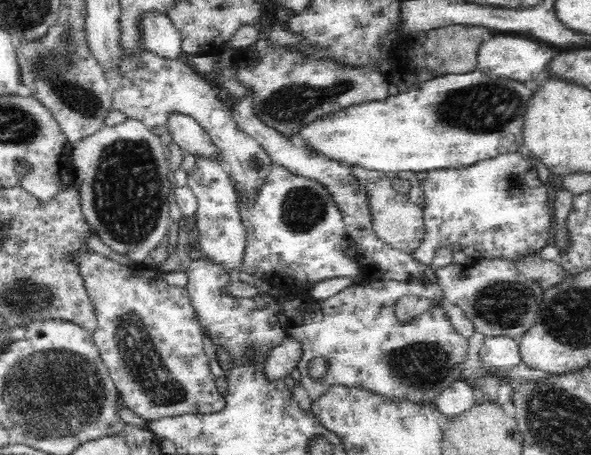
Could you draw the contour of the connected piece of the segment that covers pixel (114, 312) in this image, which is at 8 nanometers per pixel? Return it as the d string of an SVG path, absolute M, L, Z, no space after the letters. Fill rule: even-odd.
M94 252L80 260L80 268L97 317L93 339L118 388L121 402L146 421L192 412L216 412L226 406L225 396L216 386L217 377L212 374L210 359L202 345L206 329L196 315L186 288L165 282L163 274L168 272L161 268L141 263L120 265Z

